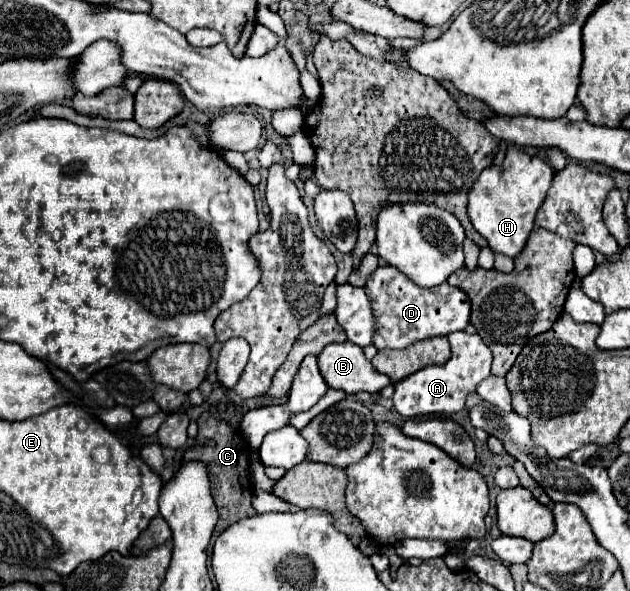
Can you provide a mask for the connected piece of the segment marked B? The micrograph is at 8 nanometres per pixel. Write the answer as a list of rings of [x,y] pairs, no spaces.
[[[350,341],[326,345],[318,355],[318,367],[324,381],[346,395],[354,395],[358,391],[378,393],[390,385],[390,379],[378,373],[364,357],[364,351]]]

